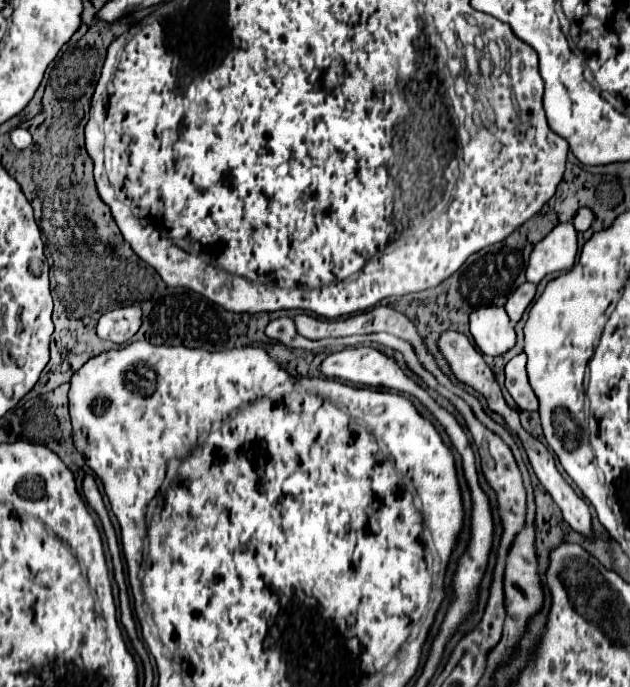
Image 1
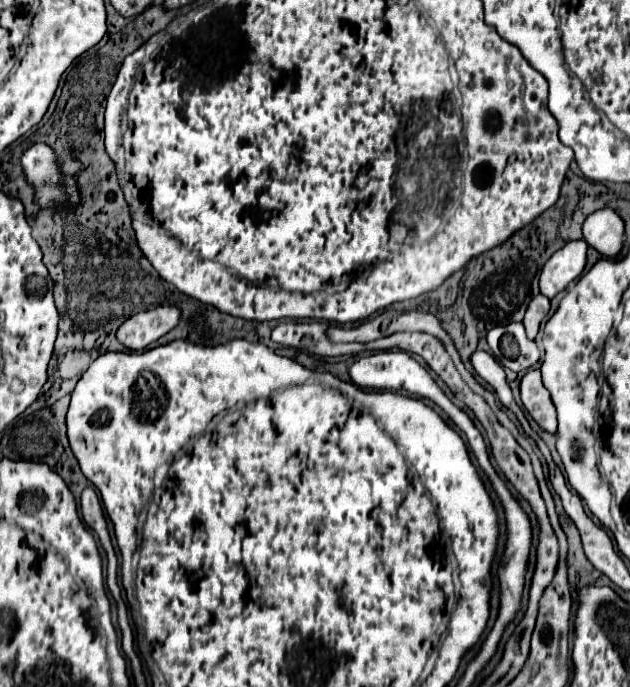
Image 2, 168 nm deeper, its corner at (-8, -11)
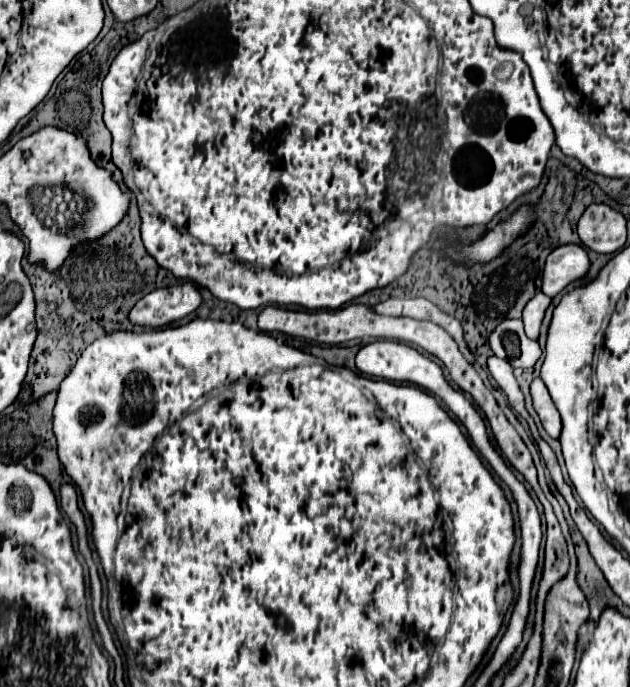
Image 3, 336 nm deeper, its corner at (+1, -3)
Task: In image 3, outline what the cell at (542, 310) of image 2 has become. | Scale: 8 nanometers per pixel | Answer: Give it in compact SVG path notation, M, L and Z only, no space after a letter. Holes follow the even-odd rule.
M538 292L524 308L524 328L526 328L526 336L538 340L540 336L540 326L544 320L544 312L550 306L552 298L546 296L544 292Z

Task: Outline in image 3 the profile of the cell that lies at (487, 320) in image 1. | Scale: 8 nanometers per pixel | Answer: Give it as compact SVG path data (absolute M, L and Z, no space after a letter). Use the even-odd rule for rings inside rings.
M504 320L496 326L496 330L490 334L490 348L492 352L498 356L498 358L504 358L512 364L512 368L532 368L538 358L542 356L542 350L540 350L540 344L536 340L530 340L526 334L524 334L524 326L522 326L522 320Z

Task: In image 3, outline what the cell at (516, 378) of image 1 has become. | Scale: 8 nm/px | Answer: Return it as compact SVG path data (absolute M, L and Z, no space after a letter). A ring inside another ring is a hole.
M536 378L530 386L532 390L532 400L534 400L534 408L540 416L540 422L544 426L544 430L548 432L548 436L552 438L560 438L560 432L562 432L562 418L560 418L560 412L558 408L554 406L550 394L548 394L548 388L544 386L544 382L540 378Z

